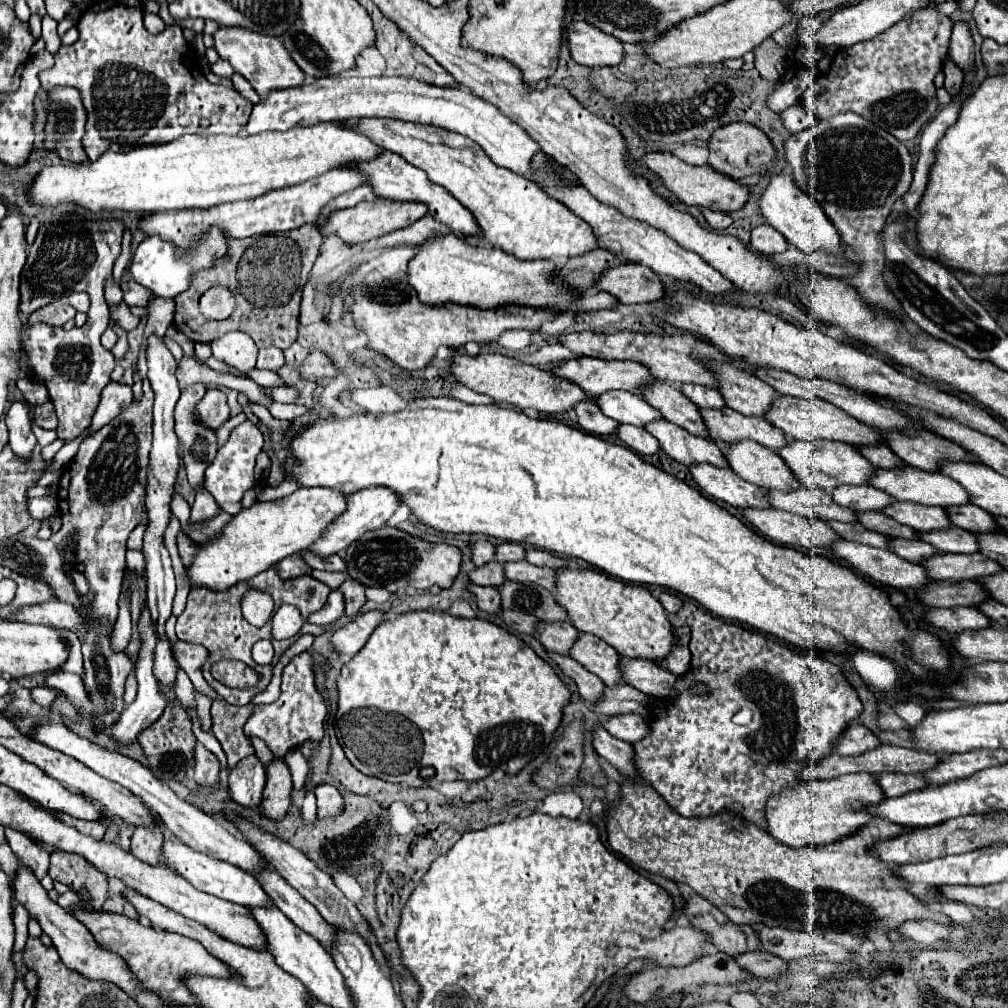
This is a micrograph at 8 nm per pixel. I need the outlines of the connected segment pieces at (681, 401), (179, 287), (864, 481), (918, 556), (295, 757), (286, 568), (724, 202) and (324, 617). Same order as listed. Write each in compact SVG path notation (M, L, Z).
M656 381L642 391L642 397L658 411L662 411L664 419L676 423L678 427L710 439L710 431L700 415L700 409L672 383Z
M218 231L210 233L210 239L202 243L200 247L192 247L186 251L184 257L174 255L174 245L172 243L162 243L162 239L146 237L134 251L134 257L130 261L130 275L134 277L136 283L148 287L154 295L160 297L176 297L178 293L186 291L186 285L190 283L190 275L194 271L206 269L212 265L216 257L222 257L226 253L226 237L218 235Z
M790 441L778 453L792 473L810 489L834 489L844 483L868 485L874 477L874 465L864 459L860 449L842 441Z
M892 539L890 551L900 555L902 559L910 559L912 563L924 563L928 557L936 555L938 549L934 549L930 543L924 541L906 541L906 539Z
M298 749L290 750L284 760L287 763L292 776L293 788L297 791L301 790L310 770L308 761Z
M292 555L292 557L286 557L282 559L278 565L278 573L288 579L288 577L298 577L298 575L310 575L312 569L306 565L306 561L300 557L300 555Z
M654 151L654 153L644 155L640 163L644 163L646 167L650 167L666 183L666 187L680 201L684 201L686 205L698 205L698 207L708 207L708 209L714 209L714 211L732 213L732 211L742 209L746 205L746 201L750 199L750 189L742 181L732 179L730 175L724 175L724 173L720 173L720 171L708 167L708 165L704 165L704 167L688 165L688 163L684 163L682 159L678 159L672 153Z
M332 589L326 605L322 607L322 611L310 615L310 621L318 623L318 625L328 625L328 623L340 619L342 613L344 613L344 595L342 595L340 589Z

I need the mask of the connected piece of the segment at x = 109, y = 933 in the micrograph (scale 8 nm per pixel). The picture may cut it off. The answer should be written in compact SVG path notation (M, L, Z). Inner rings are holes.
M90 905L84 907L72 907L72 915L90 927L92 937L96 939L98 947L104 951L112 951L122 955L128 969L134 971L138 981L146 991L152 991L158 995L164 1003L178 1003L186 1007L198 1007L196 995L188 989L184 983L184 977L188 975L202 975L202 977L216 977L216 979L232 979L234 969L226 967L226 963L214 959L214 955L208 955L208 951L194 939L182 937L178 933L144 927L138 919L130 919L126 915L108 913L102 909L92 909Z

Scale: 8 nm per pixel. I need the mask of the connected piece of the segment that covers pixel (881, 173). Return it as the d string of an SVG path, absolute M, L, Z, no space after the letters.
M838 113L792 135L784 147L796 185L824 209L834 227L838 227L842 243L850 245L860 265L864 265L854 279L844 281L848 281L868 305L904 317L896 305L898 301L882 287L882 243L878 243L878 233L886 225L892 205L912 183L912 159L904 143L860 115Z

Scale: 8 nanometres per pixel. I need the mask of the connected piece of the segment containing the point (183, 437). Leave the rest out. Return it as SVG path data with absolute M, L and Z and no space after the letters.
M190 385L182 391L178 403L176 403L176 435L178 435L178 441L182 445L182 463L188 471L188 483L194 491L198 491L204 483L204 471L208 469L208 465L212 463L212 459L216 457L218 453L218 437L216 437L216 431L206 427L200 419L198 419L198 413L196 413L196 405L200 403L200 399L204 397L206 393L206 387L204 385Z

